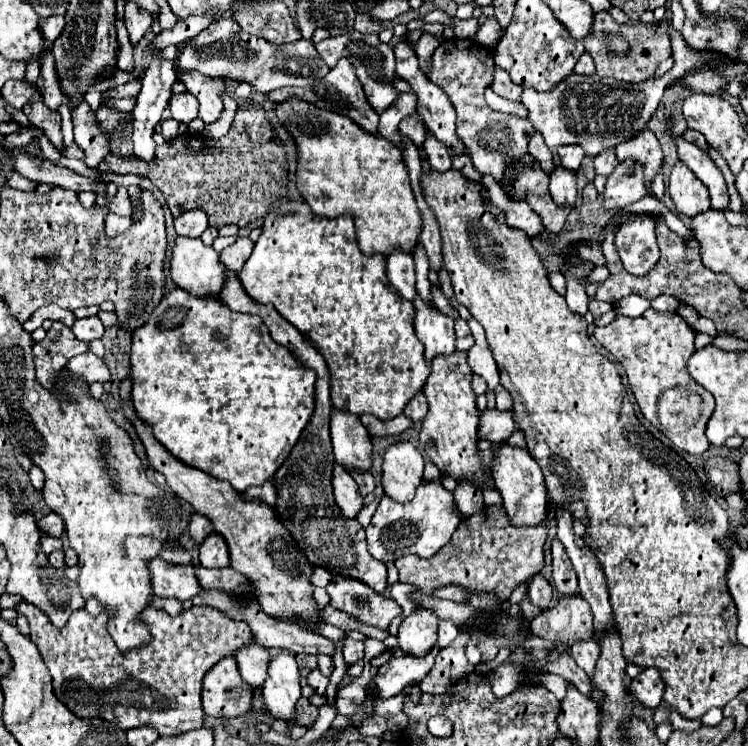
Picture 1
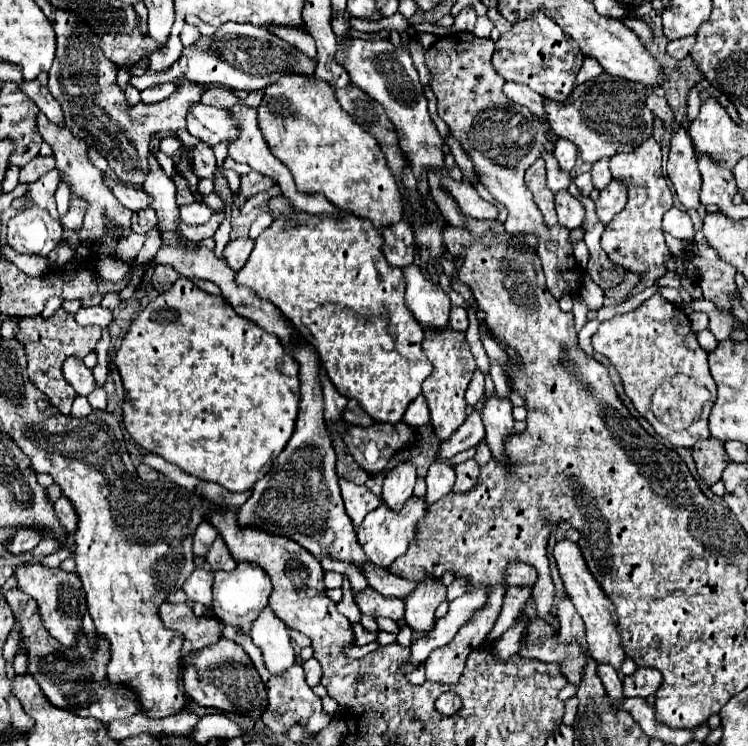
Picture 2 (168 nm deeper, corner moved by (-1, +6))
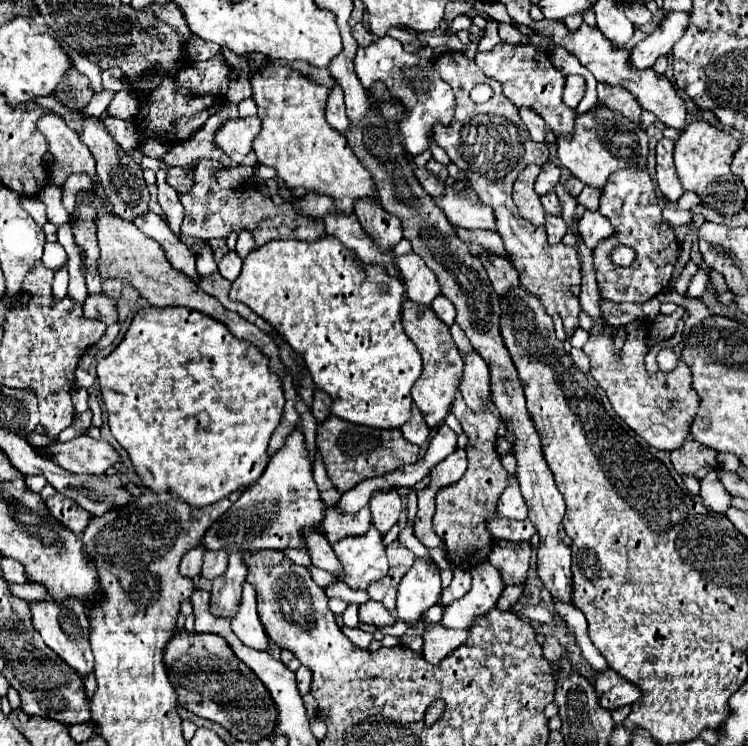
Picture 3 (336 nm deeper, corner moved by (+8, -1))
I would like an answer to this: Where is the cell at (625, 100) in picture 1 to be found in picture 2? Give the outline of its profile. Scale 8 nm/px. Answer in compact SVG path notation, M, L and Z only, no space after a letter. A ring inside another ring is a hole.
M604 72L598 80L576 86L574 94L570 96L570 102L558 104L546 100L544 104L550 128L558 136L568 138L578 148L578 152L586 156L586 162L594 164L604 156L612 158L620 152L632 152L652 136L654 116L646 108L646 96L648 90L642 84L620 80Z

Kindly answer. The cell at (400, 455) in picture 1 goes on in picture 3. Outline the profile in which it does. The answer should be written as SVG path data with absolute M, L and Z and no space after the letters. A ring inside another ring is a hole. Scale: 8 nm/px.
M377 491L371 497L369 507L373 513L373 525L385 535L399 519L401 495L397 491Z

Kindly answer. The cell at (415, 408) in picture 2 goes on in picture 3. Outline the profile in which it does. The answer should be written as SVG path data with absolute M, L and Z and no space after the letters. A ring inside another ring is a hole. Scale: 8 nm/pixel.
M417 407L411 409L411 419L401 427L401 431L403 431L403 437L415 445L421 445L427 441L429 427L427 427L427 423Z

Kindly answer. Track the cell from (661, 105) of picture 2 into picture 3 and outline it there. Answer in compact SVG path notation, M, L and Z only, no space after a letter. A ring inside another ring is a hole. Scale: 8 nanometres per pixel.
M597 83L597 93L599 93L599 101L601 103L611 107L613 111L619 111L619 113L627 115L635 123L641 123L643 109L639 107L639 101L627 89L611 87L611 85L605 85L605 83Z

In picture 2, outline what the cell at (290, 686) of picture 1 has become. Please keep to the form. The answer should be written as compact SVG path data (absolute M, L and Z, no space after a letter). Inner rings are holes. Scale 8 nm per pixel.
M266 606L252 622L250 634L254 644L262 648L264 662L270 672L282 674L296 662L294 648L288 636L288 626L276 614L272 614L270 606Z

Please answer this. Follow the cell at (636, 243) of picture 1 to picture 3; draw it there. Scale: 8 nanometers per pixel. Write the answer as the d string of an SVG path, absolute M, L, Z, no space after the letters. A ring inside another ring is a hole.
M625 167L615 171L603 191L601 191L601 205L599 211L609 217L613 225L613 235L599 241L593 249L595 255L595 269L597 269L597 287L601 289L603 297L613 303L645 303L655 297L659 291L669 287L669 279L673 273L673 265L677 261L681 245L673 229L663 221L661 207L657 203L655 185L645 167ZM617 245L627 245L635 249L635 261L629 267L613 267L609 255Z

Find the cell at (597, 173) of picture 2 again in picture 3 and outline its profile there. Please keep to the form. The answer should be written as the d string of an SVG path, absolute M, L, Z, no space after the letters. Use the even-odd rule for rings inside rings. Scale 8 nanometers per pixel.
M585 185L583 191L581 191L581 195L577 197L577 201L581 205L585 205L589 211L595 211L599 207L599 197L601 197L601 189L595 189L595 187Z

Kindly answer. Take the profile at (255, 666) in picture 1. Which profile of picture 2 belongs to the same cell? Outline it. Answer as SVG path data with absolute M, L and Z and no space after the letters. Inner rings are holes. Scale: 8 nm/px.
M240 562L238 568L230 572L216 572L214 574L214 614L224 622L240 628L242 632L250 632L252 620L260 614L260 610L268 604L272 584L268 580L268 574L250 562Z

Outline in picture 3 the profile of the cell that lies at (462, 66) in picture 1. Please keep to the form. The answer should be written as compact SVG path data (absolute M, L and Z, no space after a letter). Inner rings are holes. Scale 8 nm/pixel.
M447 51L433 59L433 69L439 77L449 83L455 91L455 115L449 125L435 125L435 141L445 149L449 159L461 169L467 171L467 179L473 191L479 195L483 205L489 205L495 211L497 233L503 239L503 245L519 271L521 285L537 295L549 315L559 313L565 325L567 335L571 335L579 327L579 291L581 291L581 273L579 273L579 257L575 247L567 247L563 243L549 245L547 233L541 227L527 223L511 197L513 183L521 169L527 165L543 165L549 157L549 149L543 143L533 143L527 135L527 127L519 119L517 107L503 95L503 89L497 81L489 79L473 59L467 59L465 53ZM487 83L493 89L493 97L487 103L473 103L469 93L475 85Z

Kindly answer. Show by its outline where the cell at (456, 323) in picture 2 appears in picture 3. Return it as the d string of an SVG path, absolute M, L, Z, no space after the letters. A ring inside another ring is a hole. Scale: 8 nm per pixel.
M439 295L439 299L435 299L435 303L431 303L431 309L435 311L435 315L439 319L443 319L445 325L453 325L455 323L455 307L451 307L449 299L443 299L443 295Z

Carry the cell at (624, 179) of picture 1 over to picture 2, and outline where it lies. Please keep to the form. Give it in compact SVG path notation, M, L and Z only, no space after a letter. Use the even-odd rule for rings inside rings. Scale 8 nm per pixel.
M612 180L596 200L596 216L606 226L626 206L626 188L620 180Z

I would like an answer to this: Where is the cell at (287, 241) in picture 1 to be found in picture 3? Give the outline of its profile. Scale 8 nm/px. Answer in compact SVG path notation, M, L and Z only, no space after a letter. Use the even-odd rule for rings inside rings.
M329 235L311 243L275 239L253 249L243 259L241 275L233 281L229 299L251 307L303 355L313 383L333 397L333 415L375 429L395 429L409 419L411 387L421 375L421 355L401 323L403 281L389 275L385 267L359 261L355 251L347 251L339 239Z

